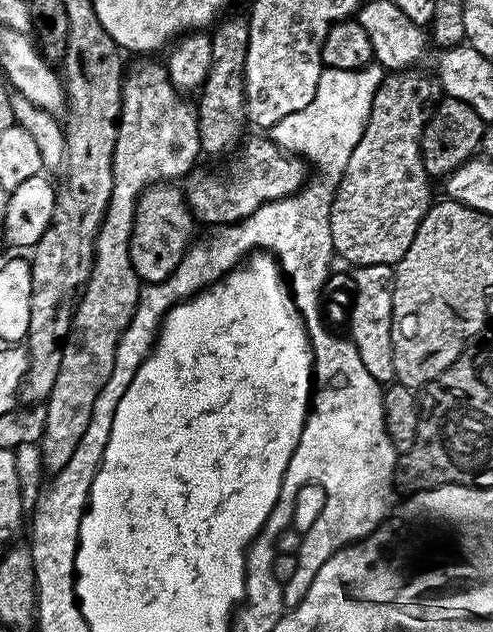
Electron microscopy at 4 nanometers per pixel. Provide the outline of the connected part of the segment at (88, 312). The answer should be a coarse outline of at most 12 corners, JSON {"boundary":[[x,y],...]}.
{"boundary":[[142,65],[122,82],[112,193],[95,235],[42,461],[68,463],[138,306],[138,196],[202,153],[195,106]]}

